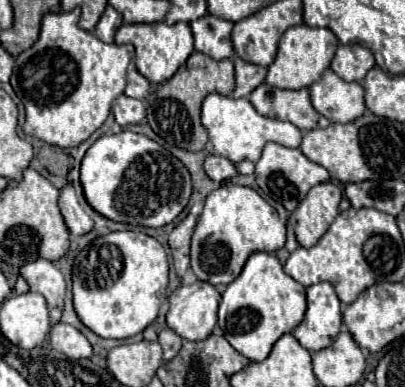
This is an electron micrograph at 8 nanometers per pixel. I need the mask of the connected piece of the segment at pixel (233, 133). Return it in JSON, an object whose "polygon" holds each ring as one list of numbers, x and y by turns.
{"polygon":[[209,94,203,100,201,110,201,122,209,132,209,142,213,144,213,154,229,158,233,164,241,160,257,162,261,158,261,150,267,142,277,142,287,148,299,148,301,144,301,130,283,120,271,120,267,116,257,114,257,110,251,106,247,98,233,98,233,96,221,96,221,94]]}

